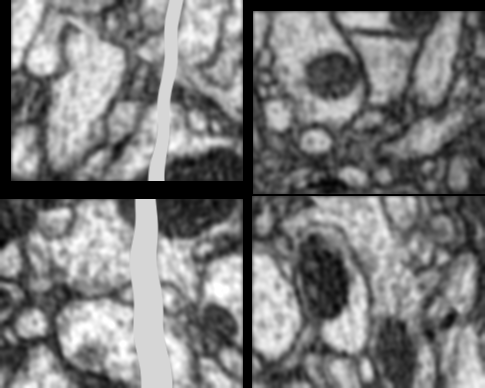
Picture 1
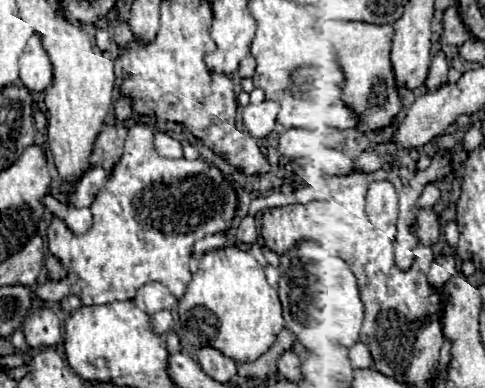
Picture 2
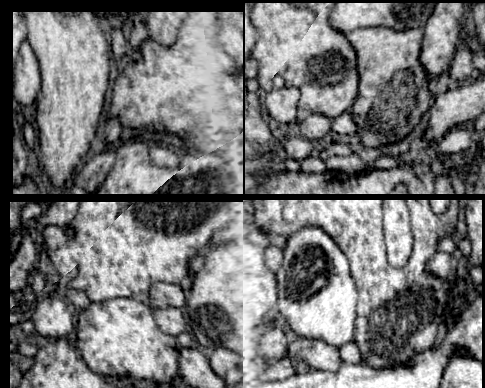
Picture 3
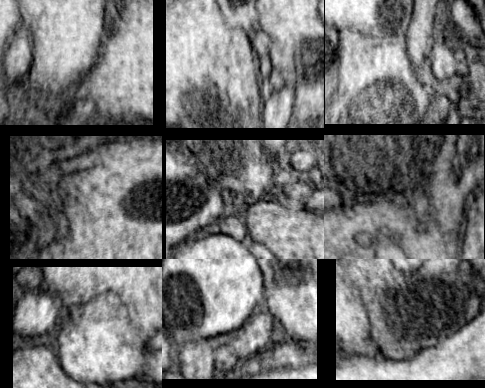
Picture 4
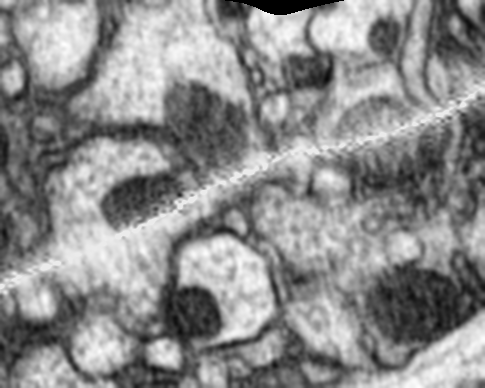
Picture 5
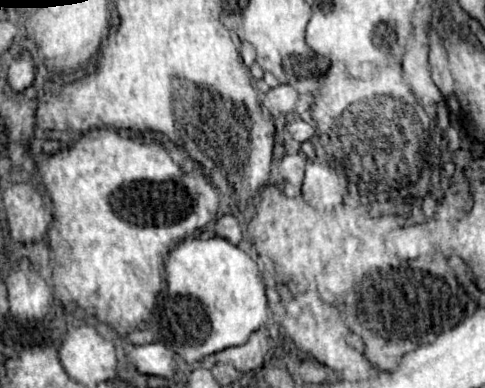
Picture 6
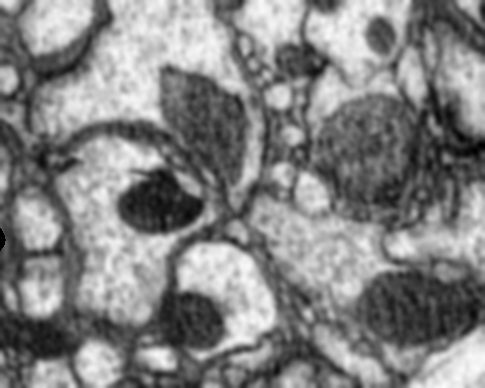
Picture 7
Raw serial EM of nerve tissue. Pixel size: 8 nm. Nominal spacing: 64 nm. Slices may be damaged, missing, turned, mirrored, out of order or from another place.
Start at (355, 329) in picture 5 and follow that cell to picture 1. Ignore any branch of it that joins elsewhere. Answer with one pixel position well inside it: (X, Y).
(332, 295)

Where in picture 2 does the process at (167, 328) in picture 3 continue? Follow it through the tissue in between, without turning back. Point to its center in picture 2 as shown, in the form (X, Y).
(164, 321)

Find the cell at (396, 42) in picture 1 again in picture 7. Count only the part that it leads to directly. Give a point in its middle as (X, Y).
(367, 138)

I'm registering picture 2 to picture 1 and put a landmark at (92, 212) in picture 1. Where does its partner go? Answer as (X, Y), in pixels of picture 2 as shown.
(110, 213)

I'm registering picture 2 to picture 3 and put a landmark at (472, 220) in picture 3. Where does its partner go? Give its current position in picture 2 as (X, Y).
(461, 218)

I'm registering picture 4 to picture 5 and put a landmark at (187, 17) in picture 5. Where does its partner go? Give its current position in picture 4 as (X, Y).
(197, 8)

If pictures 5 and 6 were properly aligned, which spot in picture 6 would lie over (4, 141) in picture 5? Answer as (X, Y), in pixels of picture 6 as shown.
(8, 128)

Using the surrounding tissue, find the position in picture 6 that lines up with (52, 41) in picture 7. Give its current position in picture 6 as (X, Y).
(66, 41)

